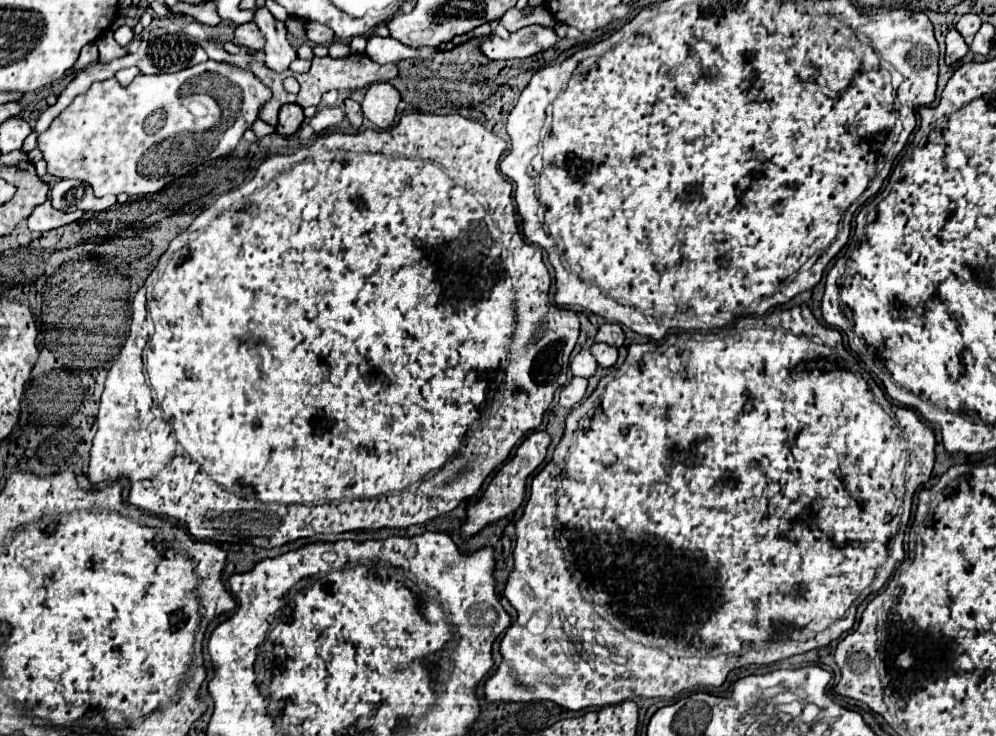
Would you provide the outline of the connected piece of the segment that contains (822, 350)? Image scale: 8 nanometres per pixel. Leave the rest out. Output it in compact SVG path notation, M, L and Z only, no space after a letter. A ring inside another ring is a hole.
M808 305L792 309L776 307L772 315L766 313L756 327L744 327L744 323L734 325L736 327L730 331L720 333L676 333L660 343L632 345L624 365L604 377L594 393L566 417L564 437L551 461L533 478L530 498L516 523L518 541L514 547L514 569L508 577L504 597L516 609L518 617L502 637L502 663L484 683L484 697L488 703L552 701L564 709L578 711L586 707L618 705L632 697L672 699L676 693L720 687L732 669L744 665L768 665L820 649L842 633L849 632L855 623L857 607L868 595L878 592L891 577L893 569L903 561L904 531L911 519L914 491L930 479L934 467L934 429L922 423L910 407L890 403L890 413L902 425L902 428L896 427L896 419L892 419L892 415L888 415L878 403L878 397L864 373L860 373L852 353L852 359L848 359L842 335L832 327L820 325ZM534 617L546 621L542 633L532 633L528 629L528 621Z

